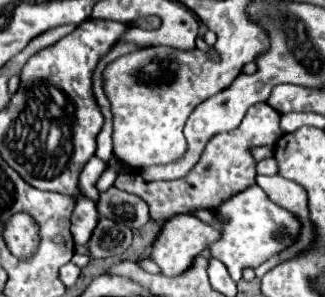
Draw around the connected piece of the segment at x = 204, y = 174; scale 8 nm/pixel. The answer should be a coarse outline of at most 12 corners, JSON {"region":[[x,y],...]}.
{"region":[[253,104],[215,136],[185,180],[115,186],[141,196],[151,218],[215,208],[255,184],[253,146],[281,138],[279,112]]}

